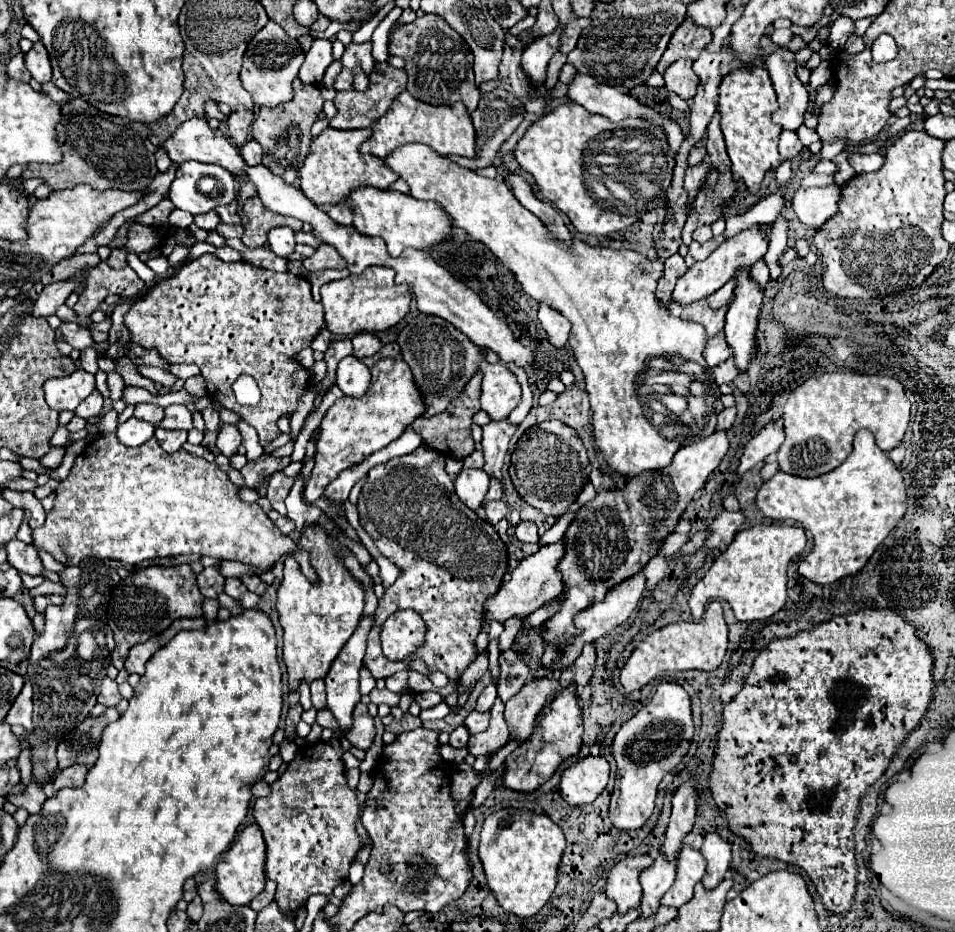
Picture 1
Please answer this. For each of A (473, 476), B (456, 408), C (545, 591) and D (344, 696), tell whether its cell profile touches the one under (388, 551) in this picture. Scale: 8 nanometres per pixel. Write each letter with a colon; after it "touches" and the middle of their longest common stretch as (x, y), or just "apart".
A: touches (461, 500)
B: touches (434, 450)
C: touches (492, 596)
D: touches (365, 640)

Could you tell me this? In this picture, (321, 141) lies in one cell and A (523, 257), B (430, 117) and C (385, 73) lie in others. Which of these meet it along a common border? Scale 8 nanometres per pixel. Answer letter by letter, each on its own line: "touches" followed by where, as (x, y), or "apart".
A: touches (390, 168)
B: touches (368, 153)
C: touches (348, 128)

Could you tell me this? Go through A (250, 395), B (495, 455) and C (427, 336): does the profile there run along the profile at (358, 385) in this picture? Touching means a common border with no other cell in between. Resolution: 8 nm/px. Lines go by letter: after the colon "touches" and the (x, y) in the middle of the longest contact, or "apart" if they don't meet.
A: apart
B: apart
C: apart

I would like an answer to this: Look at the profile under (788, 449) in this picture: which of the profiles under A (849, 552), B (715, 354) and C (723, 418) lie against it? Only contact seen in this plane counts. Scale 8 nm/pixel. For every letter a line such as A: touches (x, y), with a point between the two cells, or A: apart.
A: touches (843, 460)
B: apart
C: apart

